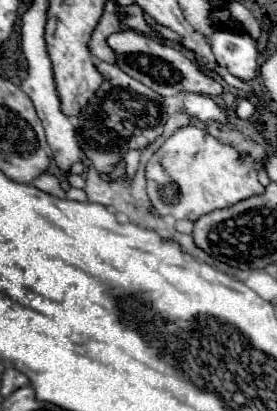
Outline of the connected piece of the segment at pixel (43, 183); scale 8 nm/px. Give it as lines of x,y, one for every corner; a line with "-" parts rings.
44,172
42,176
38,176
32,184
34,184
38,190
46,192
46,194
52,194
52,196
56,196
56,198
66,198
64,190
60,188
60,182
58,182
52,174
48,174
48,172

